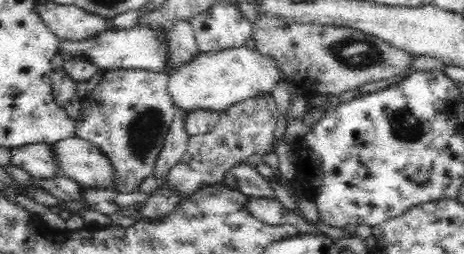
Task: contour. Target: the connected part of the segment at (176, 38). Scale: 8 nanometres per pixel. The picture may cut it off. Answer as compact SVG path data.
M180 19L174 25L170 25L170 31L171 39L163 71L166 75L172 75L176 69L188 65L201 53L190 23Z

